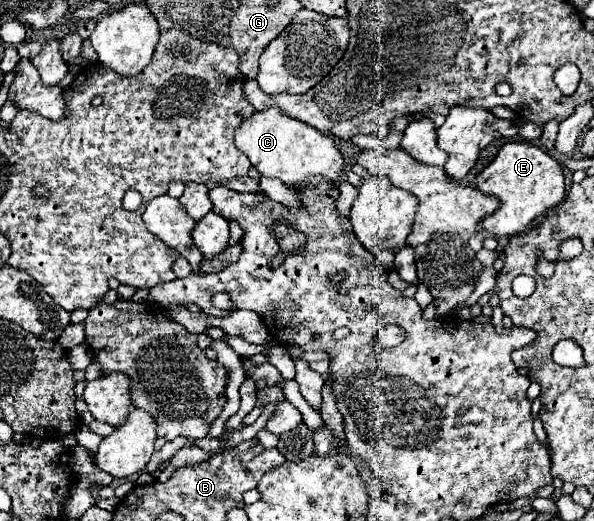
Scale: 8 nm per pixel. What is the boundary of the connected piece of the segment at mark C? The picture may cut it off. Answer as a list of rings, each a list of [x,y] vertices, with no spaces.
[[[278,107],[254,111],[236,129],[234,141],[236,147],[248,155],[250,163],[260,171],[260,175],[278,177],[288,187],[304,187],[304,179],[310,179],[312,175],[340,179],[344,171],[344,159],[328,135],[320,133],[312,125],[306,125],[304,121],[286,117]]]

